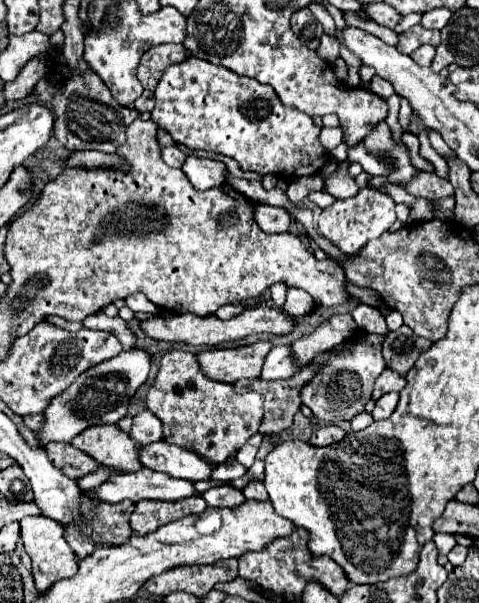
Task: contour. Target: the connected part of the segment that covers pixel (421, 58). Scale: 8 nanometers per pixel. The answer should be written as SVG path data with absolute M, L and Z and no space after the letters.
M429 44L419 46L419 50L415 50L415 52L411 54L411 58L413 58L419 66L431 66L433 56L435 56L435 48L429 46Z

